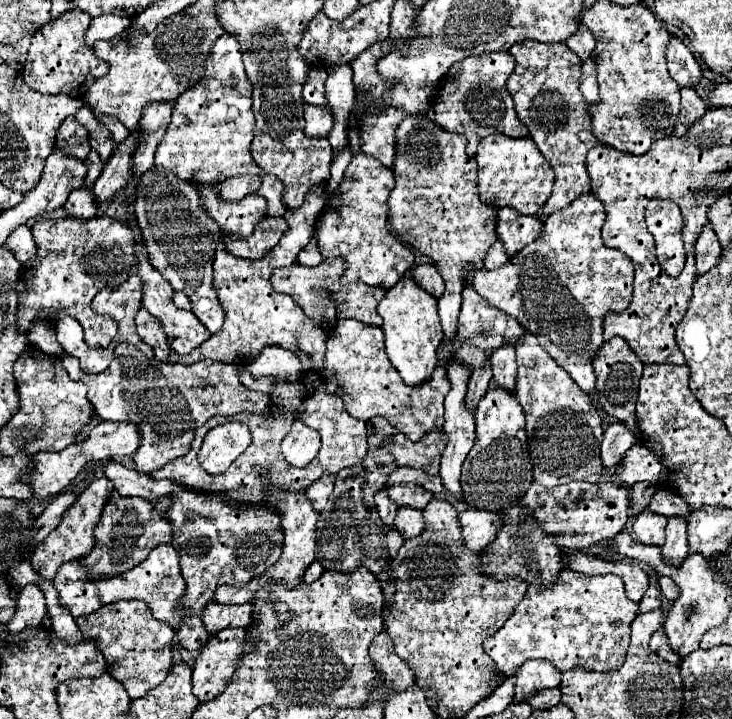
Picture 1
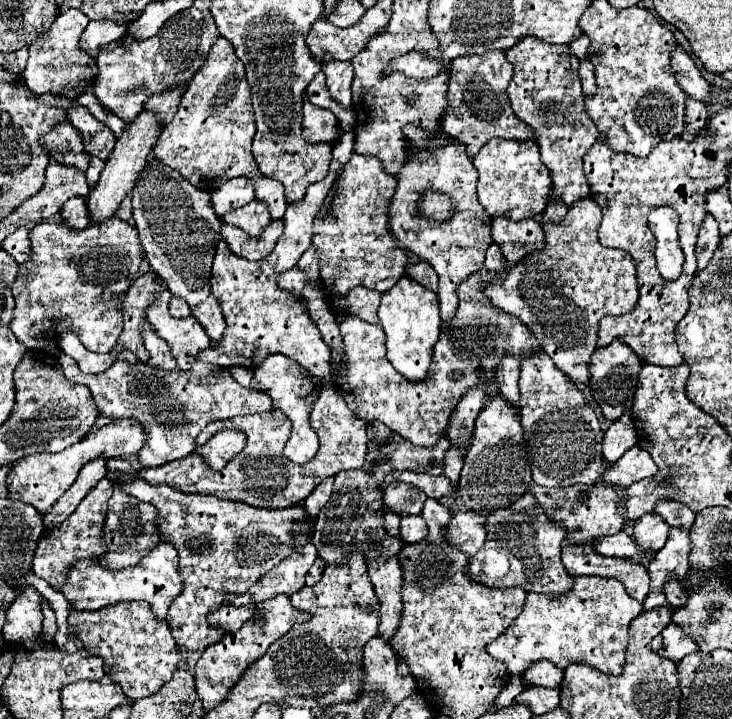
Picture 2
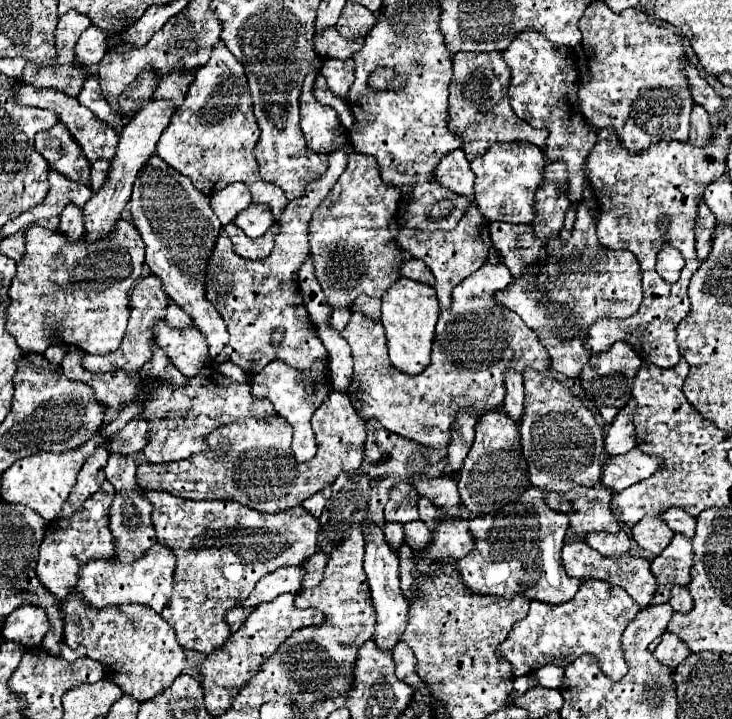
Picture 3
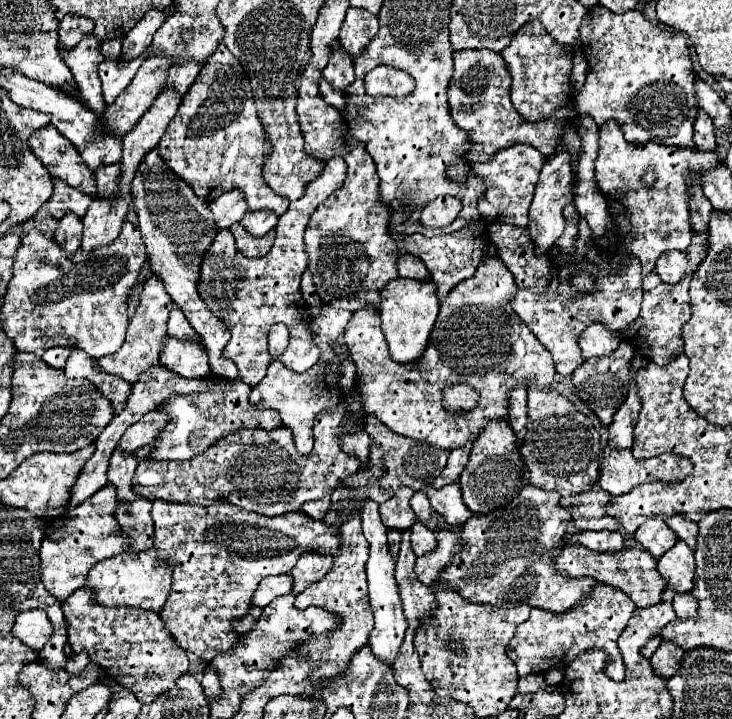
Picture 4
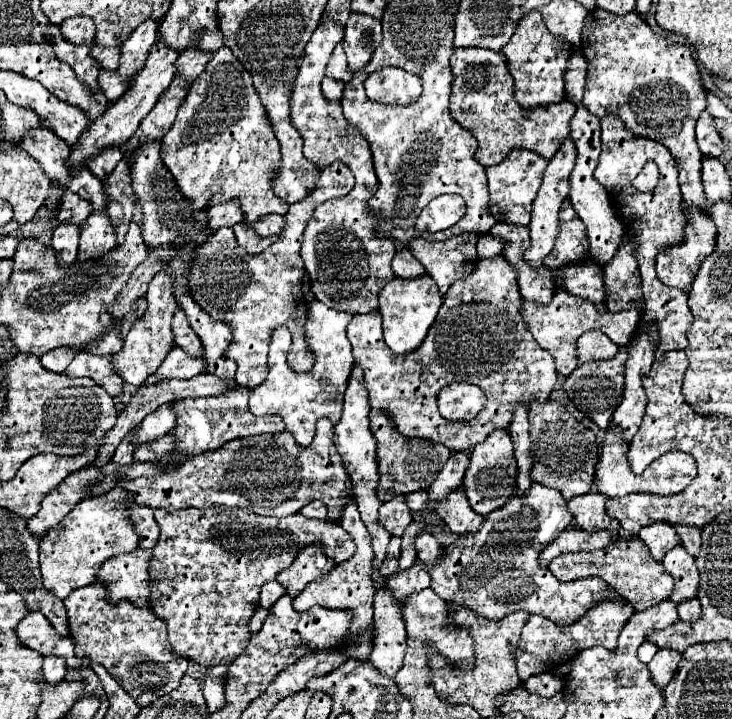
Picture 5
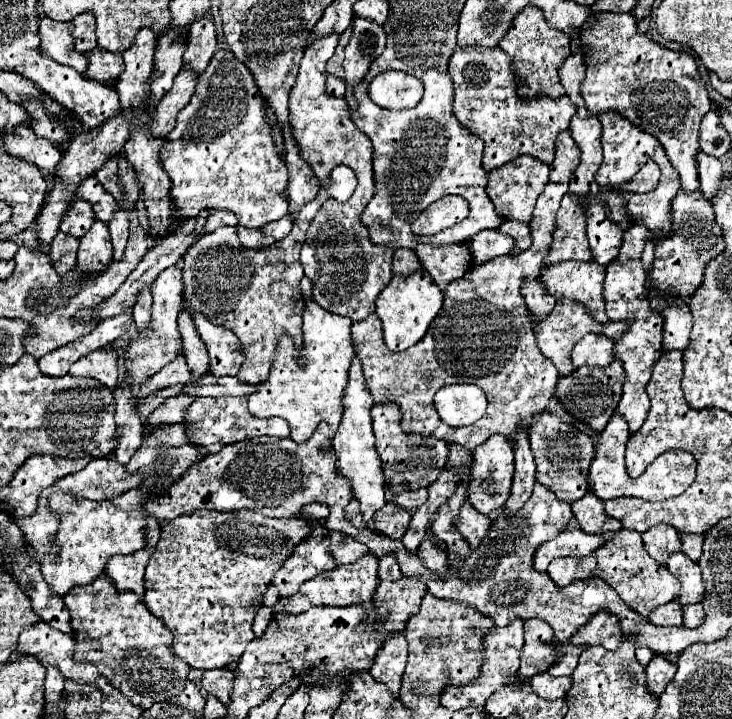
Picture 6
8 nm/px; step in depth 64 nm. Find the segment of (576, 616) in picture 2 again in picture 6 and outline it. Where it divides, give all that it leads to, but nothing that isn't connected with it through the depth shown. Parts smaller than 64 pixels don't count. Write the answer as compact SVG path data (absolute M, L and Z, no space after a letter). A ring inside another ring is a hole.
M600 610L570 636L572 646L604 646L606 650L616 650L620 644L620 618L608 610ZM540 618L526 620L518 676L532 678L536 674L548 672L548 668L554 664L556 656L562 656L562 646L556 644L552 626Z

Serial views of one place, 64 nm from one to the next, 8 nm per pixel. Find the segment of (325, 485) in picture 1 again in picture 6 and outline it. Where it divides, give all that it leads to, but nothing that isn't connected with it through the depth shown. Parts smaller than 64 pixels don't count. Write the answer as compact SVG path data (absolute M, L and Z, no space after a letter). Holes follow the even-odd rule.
M312 502L312 504L306 504L302 508L302 512L308 514L308 516L312 516L312 518L316 518L316 520L326 520L328 506L326 504L320 504L320 502Z

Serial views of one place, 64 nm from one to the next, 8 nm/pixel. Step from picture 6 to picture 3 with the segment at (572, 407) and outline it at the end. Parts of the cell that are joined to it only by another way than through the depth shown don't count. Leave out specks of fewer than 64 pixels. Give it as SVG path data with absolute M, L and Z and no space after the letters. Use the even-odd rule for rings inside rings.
M616 342L612 344L610 350L600 352L600 354L592 354L590 356L590 368L584 368L584 372L580 374L582 380L582 388L586 390L588 398L594 402L594 406L598 408L598 412L602 412L600 416L606 422L612 422L614 416L630 402L632 398L632 382L634 376L642 364L640 356L630 348L630 344L622 344Z

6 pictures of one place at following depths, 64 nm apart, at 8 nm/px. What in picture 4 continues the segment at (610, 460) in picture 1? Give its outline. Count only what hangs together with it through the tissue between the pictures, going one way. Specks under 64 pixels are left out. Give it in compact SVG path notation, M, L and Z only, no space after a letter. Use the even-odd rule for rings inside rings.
M634 378L630 380L630 390L628 390L628 398L626 402L620 406L620 410L616 412L610 428L608 428L608 444L612 448L632 448L632 440L634 440L634 422L636 416L640 412L640 400L636 394L636 384Z

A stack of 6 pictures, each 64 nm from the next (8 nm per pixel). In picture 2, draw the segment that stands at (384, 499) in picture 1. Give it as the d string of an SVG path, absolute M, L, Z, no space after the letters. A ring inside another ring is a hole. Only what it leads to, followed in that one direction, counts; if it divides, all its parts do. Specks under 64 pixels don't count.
M382 506L382 520L384 520L384 528L390 536L398 536L398 526L400 526L400 514L386 510L386 506Z

